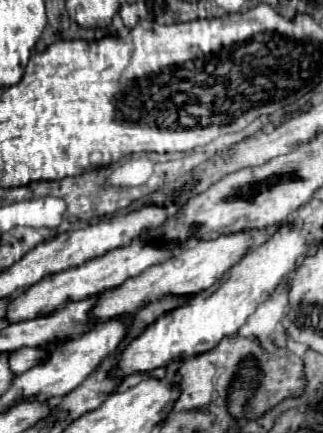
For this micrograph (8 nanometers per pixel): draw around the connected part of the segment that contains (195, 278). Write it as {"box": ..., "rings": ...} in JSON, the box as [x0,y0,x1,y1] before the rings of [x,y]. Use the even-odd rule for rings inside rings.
{"box":[91,232,253,322],"rings":[[[237,232],[219,236],[217,240],[191,240],[181,252],[177,252],[173,258],[165,260],[163,264],[151,266],[139,276],[127,280],[119,288],[105,290],[99,294],[99,304],[95,304],[95,312],[91,312],[91,322],[105,322],[111,318],[123,318],[127,314],[135,314],[141,306],[147,306],[151,300],[159,300],[159,296],[187,296],[197,294],[213,286],[225,270],[229,270],[233,264],[237,264],[247,248],[253,244],[251,232]]]}

